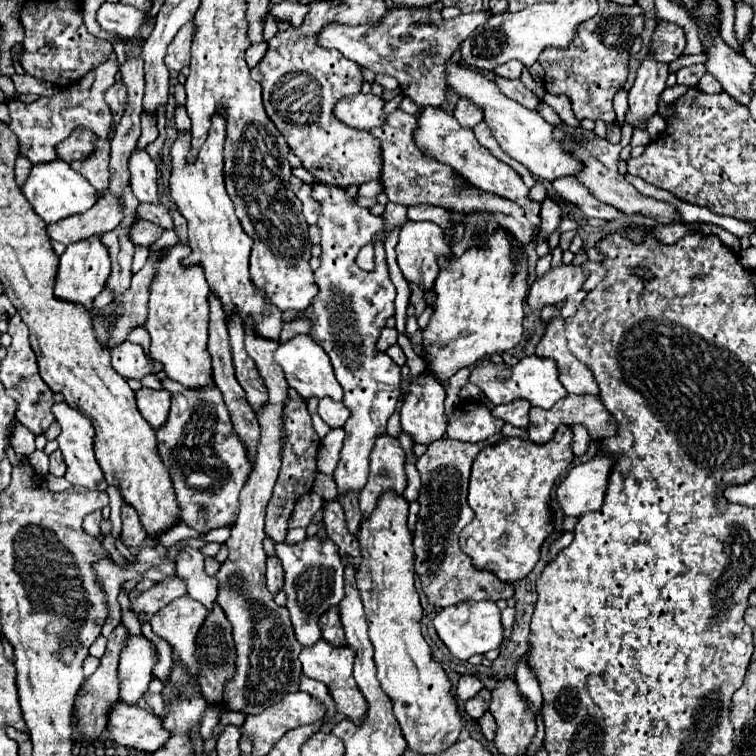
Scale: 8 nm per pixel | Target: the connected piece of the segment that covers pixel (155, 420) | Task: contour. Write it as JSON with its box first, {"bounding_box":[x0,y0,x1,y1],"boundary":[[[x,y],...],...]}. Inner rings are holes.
{"bounding_box":[136,388,170,430],"boundary":[[[142,388],[136,392],[136,400],[138,400],[138,410],[142,414],[142,418],[154,428],[158,430],[166,418],[168,418],[168,410],[170,410],[170,392],[168,390],[150,390],[150,388]]]}

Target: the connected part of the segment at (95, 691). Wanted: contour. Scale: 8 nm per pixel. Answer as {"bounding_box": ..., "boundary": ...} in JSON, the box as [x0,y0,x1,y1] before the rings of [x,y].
{"bounding_box":[76,624,128,740],"boundary":[[[118,624],[114,628],[114,632],[108,638],[108,646],[106,652],[100,660],[98,670],[86,680],[82,692],[76,696],[76,708],[78,708],[78,738],[80,740],[88,740],[88,738],[98,738],[102,734],[102,730],[106,728],[110,710],[114,708],[114,704],[120,700],[120,680],[118,680],[118,660],[120,660],[120,652],[124,648],[128,640],[128,630],[124,624]]]}

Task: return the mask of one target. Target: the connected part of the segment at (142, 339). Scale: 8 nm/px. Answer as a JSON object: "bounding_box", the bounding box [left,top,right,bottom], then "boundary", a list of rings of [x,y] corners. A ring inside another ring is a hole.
{"bounding_box":[128,328,150,356],"boundary":[[[134,328],[132,330],[132,336],[128,336],[128,340],[140,344],[144,348],[144,352],[150,356],[150,350],[148,350],[150,348],[150,334],[148,334],[146,328]]]}

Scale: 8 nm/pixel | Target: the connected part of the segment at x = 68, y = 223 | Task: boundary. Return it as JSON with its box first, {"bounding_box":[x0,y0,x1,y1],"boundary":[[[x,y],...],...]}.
{"bounding_box":[46,192,124,246],"boundary":[[[106,192],[102,198],[98,198],[98,202],[88,212],[68,216],[56,224],[50,224],[46,232],[50,240],[56,240],[68,246],[88,236],[114,230],[122,222],[122,218],[124,214],[122,214],[120,200],[114,194]]]}

